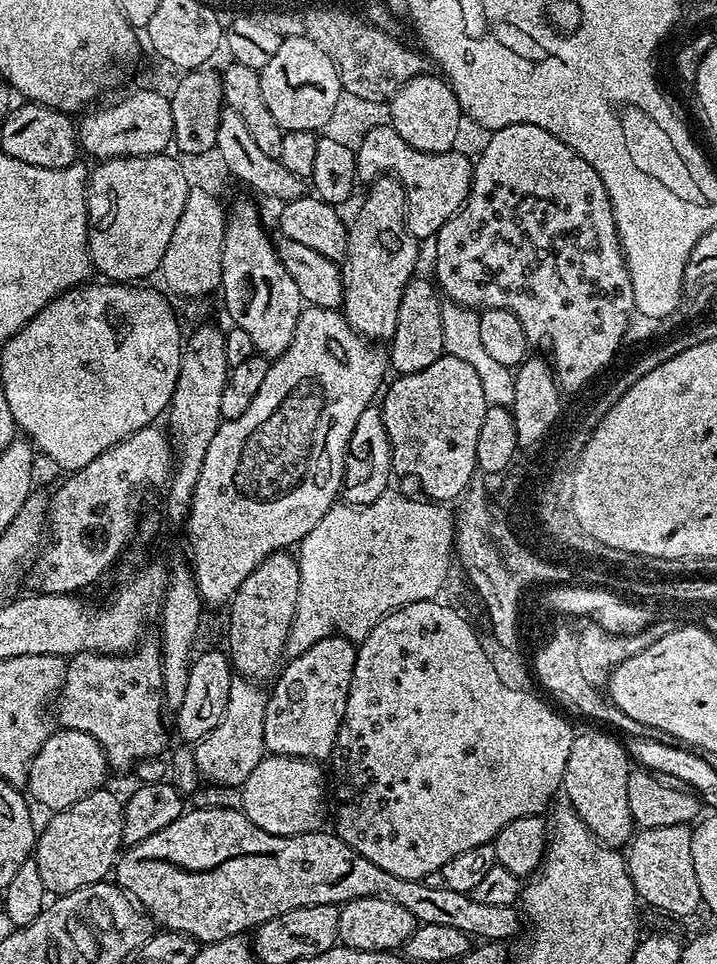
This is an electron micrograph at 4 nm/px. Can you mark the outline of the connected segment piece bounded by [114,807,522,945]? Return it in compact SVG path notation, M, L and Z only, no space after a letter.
M193 807L185 811L174 822L170 822L170 826L131 845L114 865L114 880L157 925L170 932L185 932L201 945L212 944L216 940L248 932L244 926L244 912L240 912L240 896L248 896L248 908L252 908L252 888L244 892L244 884L252 884L252 864L248 864L248 860L260 860L260 884L256 884L256 912L260 912L256 920L260 925L270 918L286 914L286 910L298 910L302 906L343 906L350 900L377 896L398 902L398 906L410 910L412 917L420 924L454 926L454 930L462 930L470 938L481 936L484 942L508 940L520 932L522 916L515 907L482 906L465 892L454 892L424 880L398 878L382 870L382 866L374 866L370 858L362 858L358 850L346 846L344 840L328 830L307 832L301 836L275 836L254 826L254 822L250 822L250 818L238 808Z

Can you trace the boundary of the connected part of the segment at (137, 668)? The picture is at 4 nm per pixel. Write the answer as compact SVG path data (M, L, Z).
M141 643L127 654L101 654L98 652L79 652L67 661L64 670L64 683L55 697L56 720L60 728L78 730L94 738L108 759L109 769L128 768L139 760L160 756L168 744L164 733L164 712L166 705L163 688L163 659L161 649L154 643Z

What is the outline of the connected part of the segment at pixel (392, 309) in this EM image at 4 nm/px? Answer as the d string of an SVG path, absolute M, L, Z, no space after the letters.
M383 174L367 188L364 205L350 220L348 228L348 249L342 261L342 315L359 336L372 342L388 342L396 329L404 288L417 275L421 245L408 233L408 224L404 221L404 188L400 181L391 174Z

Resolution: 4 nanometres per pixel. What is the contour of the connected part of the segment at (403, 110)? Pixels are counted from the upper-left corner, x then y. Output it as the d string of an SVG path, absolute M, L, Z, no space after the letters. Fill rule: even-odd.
M409 75L407 82L392 95L387 115L390 127L410 146L423 152L450 152L460 132L462 113L458 98L452 93L447 80L436 76Z

